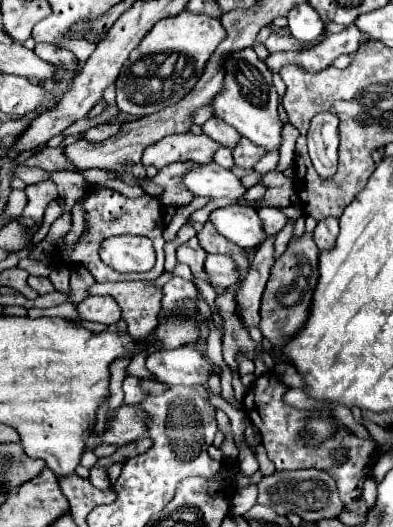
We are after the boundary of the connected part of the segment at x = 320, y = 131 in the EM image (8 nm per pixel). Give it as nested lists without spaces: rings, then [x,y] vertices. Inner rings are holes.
[[[320,113],[312,119],[308,129],[308,151],[310,159],[322,177],[336,173],[338,149],[338,117],[332,113]]]

